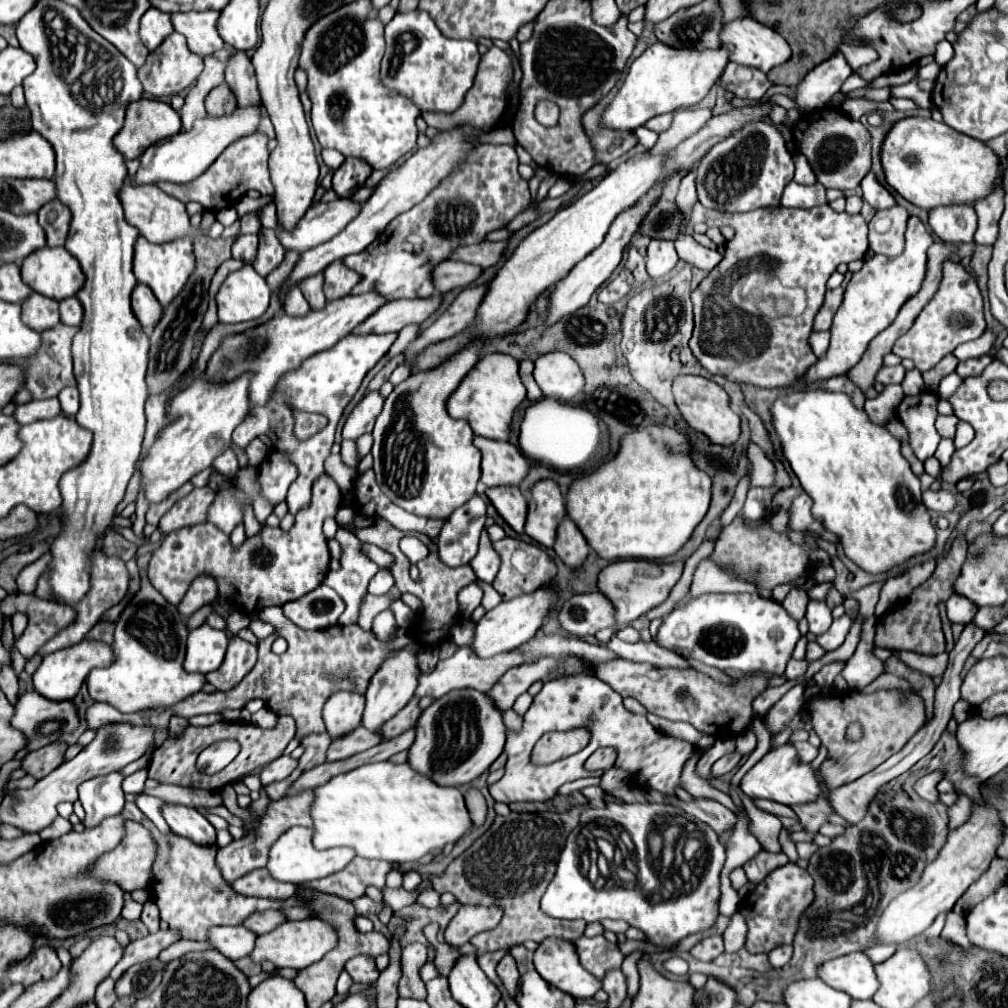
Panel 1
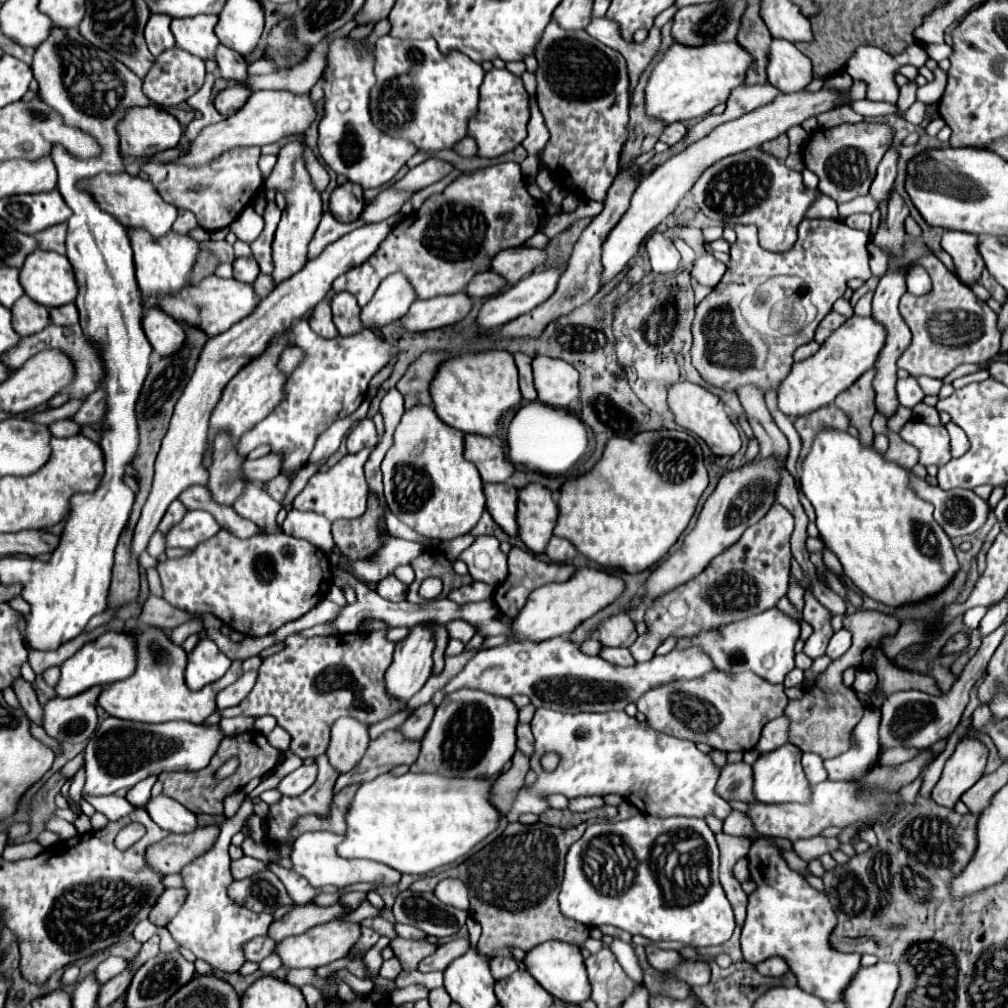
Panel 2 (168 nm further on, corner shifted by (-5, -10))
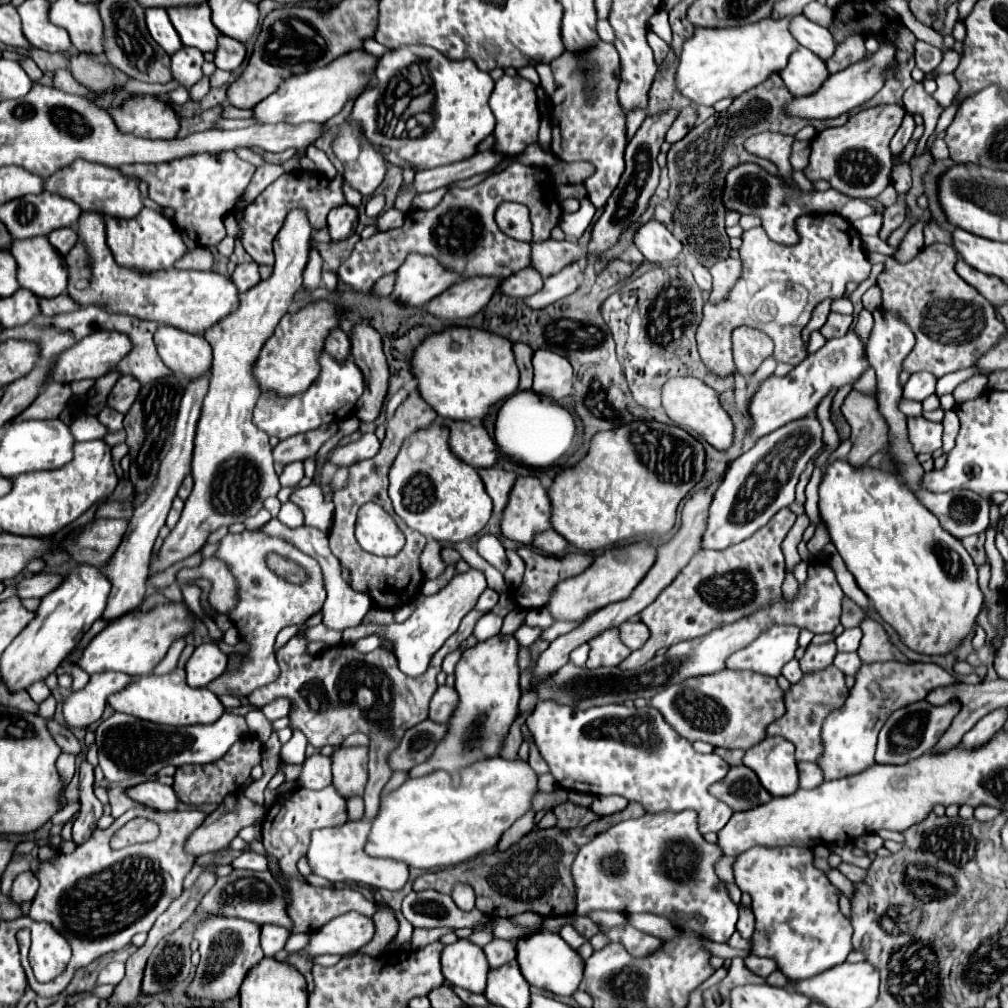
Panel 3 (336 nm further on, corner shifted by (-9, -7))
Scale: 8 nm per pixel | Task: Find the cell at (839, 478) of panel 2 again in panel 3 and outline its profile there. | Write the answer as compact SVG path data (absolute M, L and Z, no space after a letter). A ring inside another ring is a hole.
M846 459L842 461L836 461L828 467L822 483L820 483L820 515L822 519L826 521L828 525L828 531L830 531L830 537L832 537L832 543L834 547L838 549L840 557L844 559L848 571L854 575L858 587L868 595L872 607L878 611L878 615L900 635L900 641L904 645L908 645L908 649L920 653L920 655L946 655L954 649L960 647L960 643L974 631L974 623L976 623L976 617L978 613L982 611L984 607L984 593L978 585L978 573L976 573L976 565L972 561L972 557L968 555L968 551L964 549L962 541L952 537L948 531L944 531L938 523L938 519L914 497L914 493L910 493L902 481L894 475L894 473L886 473L886 471L878 471L878 469L872 469L872 467L860 467L860 469L854 469Z

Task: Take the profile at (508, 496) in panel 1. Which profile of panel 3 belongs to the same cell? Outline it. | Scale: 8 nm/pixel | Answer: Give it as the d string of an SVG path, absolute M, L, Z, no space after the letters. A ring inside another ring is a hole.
M488 467L488 469L478 469L478 475L482 477L484 487L494 501L494 513L502 515L502 509L506 507L506 501L508 501L508 493L516 481L516 473Z

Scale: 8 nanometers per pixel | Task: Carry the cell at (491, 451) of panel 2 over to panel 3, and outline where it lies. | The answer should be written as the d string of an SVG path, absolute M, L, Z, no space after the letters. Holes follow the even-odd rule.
M444 421L450 431L450 449L464 463L480 469L492 467L498 461L498 445L490 439L480 423L470 421Z

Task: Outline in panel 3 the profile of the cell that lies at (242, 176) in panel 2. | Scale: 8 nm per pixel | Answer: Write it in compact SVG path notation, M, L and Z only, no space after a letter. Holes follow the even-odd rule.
M234 151L218 153L196 153L190 157L180 157L166 163L132 163L122 165L120 171L126 177L148 183L150 199L160 207L174 209L176 227L194 239L202 247L212 247L226 237L222 217L236 209L236 201L242 191L248 187L256 167L248 161L242 161Z

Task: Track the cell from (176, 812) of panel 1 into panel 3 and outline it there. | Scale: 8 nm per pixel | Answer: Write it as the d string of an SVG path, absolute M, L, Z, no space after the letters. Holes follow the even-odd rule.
M156 779L128 787L124 793L130 799L134 799L142 805L148 805L156 811L176 811L176 805L178 805L178 797L176 797L174 789L168 785L162 785Z

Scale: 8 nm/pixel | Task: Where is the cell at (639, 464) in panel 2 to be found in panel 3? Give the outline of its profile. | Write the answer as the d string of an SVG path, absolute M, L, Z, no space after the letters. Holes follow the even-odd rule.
M632 421L610 431L594 433L586 457L574 467L562 469L548 489L552 503L550 525L570 545L582 551L608 549L640 537L660 539L674 527L678 503L702 479L702 473L704 447L680 427L658 421Z

